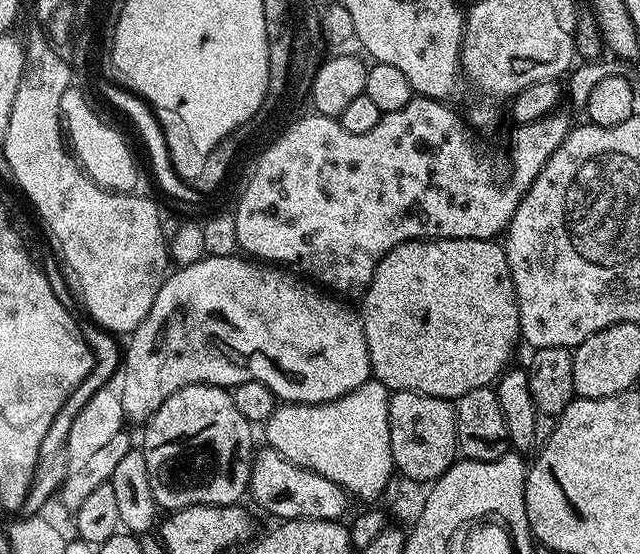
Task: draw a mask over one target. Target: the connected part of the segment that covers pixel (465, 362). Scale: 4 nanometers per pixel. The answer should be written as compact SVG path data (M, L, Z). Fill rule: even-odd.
M422 238L420 242L406 242L393 248L377 264L377 272L373 280L361 295L363 310L363 331L365 344L369 348L369 360L374 381L386 386L388 391L412 390L425 396L458 400L465 396L465 392L473 392L473 388L491 386L499 375L508 369L507 361L515 350L515 345L520 345L519 309L517 308L517 292L513 288L513 272L509 268L507 253L498 241L485 238Z

